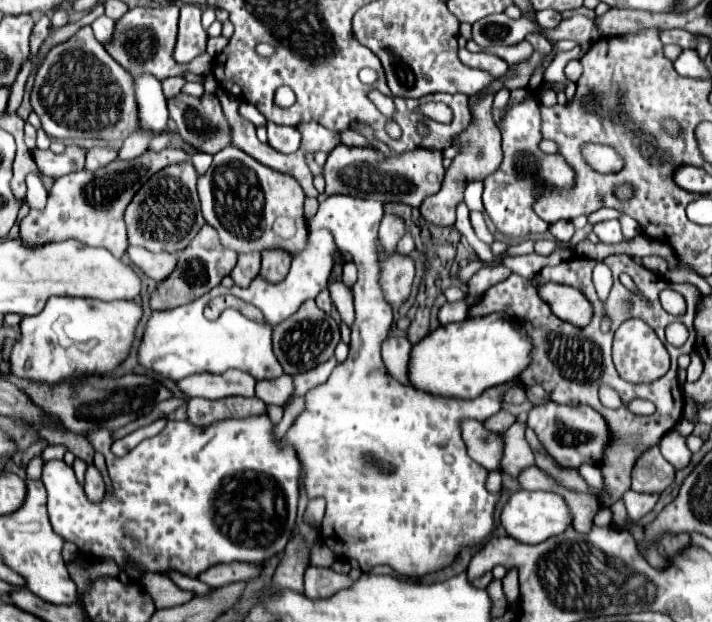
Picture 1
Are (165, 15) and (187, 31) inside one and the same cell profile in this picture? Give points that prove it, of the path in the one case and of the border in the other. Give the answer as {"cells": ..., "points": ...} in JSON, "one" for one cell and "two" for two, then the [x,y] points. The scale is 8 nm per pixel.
{"cells":"two","points":[[180,5],[179,26],[177,29],[176,45],[173,47],[173,59],[178,64],[187,66],[200,54],[206,53]]}

